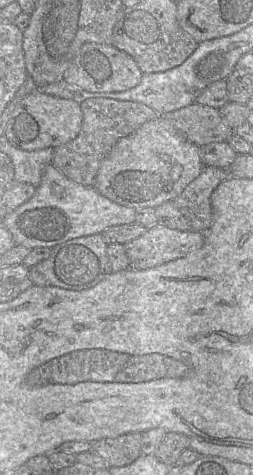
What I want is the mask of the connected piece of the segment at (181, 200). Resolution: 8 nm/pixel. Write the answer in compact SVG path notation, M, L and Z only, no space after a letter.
M204 166L200 175L172 200L188 220L191 230L206 233L213 224L211 195L229 177L227 169Z

